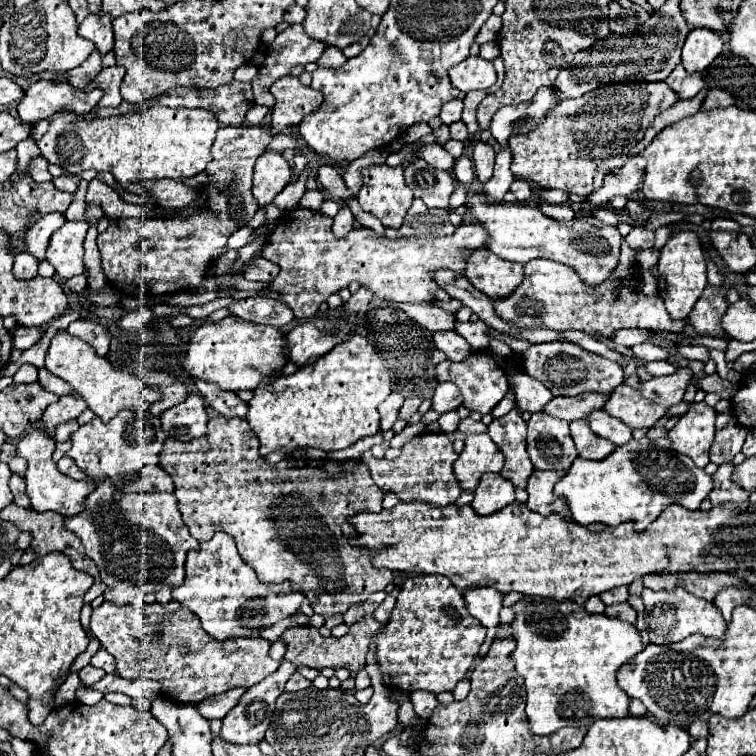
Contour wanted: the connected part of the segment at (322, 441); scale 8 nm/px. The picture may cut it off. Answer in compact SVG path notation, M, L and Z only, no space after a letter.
M355 334L347 344L339 344L315 364L267 384L265 390L259 384L247 402L247 420L259 434L259 456L267 456L277 448L319 448L333 452L379 432L377 406L389 394L391 376L379 352L367 338Z

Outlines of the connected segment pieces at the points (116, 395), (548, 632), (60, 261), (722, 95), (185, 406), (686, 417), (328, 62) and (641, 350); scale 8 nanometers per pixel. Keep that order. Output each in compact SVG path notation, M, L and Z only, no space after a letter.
M59 332L49 346L45 368L51 370L55 376L69 382L87 402L87 406L103 420L109 422L117 412L121 410L133 410L133 412L147 412L149 404L145 402L141 390L143 380L127 370L121 370L109 362L107 356L99 356L91 344L87 344L81 338L75 338L67 332Z
M525 598L521 602L517 602L513 606L515 610L515 620L511 622L511 630L513 630L513 636L517 640L517 648L515 652L511 654L511 660L515 660L515 668L517 672L525 678L525 686L527 686L527 724L529 724L529 730L539 734L539 736L549 736L565 726L573 726L573 728L579 728L579 730L587 730L591 726L593 720L597 718L623 718L623 716L629 716L629 704L631 704L631 698L617 686L617 672L629 664L641 650L643 650L643 642L641 642L641 636L637 632L637 628L633 624L627 624L623 620L617 620L617 618L607 618L605 614L587 614L583 608L575 608L575 604L561 604L557 600L551 600L551 598Z
M65 222L51 236L46 260L65 280L83 272L83 240L87 228L87 222Z
M711 90L707 94L707 100L703 102L703 110L713 110L713 108L727 108L727 106L733 106L735 104L735 98L725 92L725 90Z
M193 394L183 404L177 404L161 414L163 430L179 442L191 442L193 438L205 436L207 422L209 416L203 406L203 398Z
M693 402L689 412L683 414L667 434L671 448L679 454L687 454L699 468L705 468L715 434L715 416L715 408L705 402Z
M325 48L325 52L323 52L321 58L317 60L317 64L323 66L323 68L337 68L337 66L341 66L345 60L347 60L347 58L343 56L343 52L341 52L339 48Z
M649 340L633 346L631 354L635 354L637 358L641 358L645 362L649 362L649 360L669 360L669 356L671 356L671 352L667 348L655 344L655 342L649 342Z

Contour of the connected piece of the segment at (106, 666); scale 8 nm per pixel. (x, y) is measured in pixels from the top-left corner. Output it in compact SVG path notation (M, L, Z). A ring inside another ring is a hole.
M101 648L101 650L91 658L91 666L103 668L107 674L111 674L111 672L115 672L115 658Z

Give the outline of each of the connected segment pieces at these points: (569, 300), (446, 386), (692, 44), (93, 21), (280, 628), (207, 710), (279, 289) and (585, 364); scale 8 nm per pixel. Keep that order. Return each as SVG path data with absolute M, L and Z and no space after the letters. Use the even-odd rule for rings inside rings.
M531 260L525 264L525 280L523 284L507 298L497 300L495 310L503 320L519 324L521 328L553 328L553 330L581 330L589 336L613 338L613 334L621 328L649 328L649 330L667 330L667 332L683 332L687 320L671 320L667 316L665 304L659 296L645 296L639 290L641 270L639 266L631 266L623 284L615 272L609 274L605 282L599 286L585 284L577 272L569 266L551 260Z
M441 382L437 386L433 396L433 410L443 414L449 410L457 410L461 404L463 404L463 396L453 382Z
M695 28L689 32L683 44L683 68L689 74L703 72L723 50L723 40L719 34L707 28Z
M89 14L83 24L79 26L79 36L87 38L95 44L97 52L105 56L107 52L113 50L113 26L111 26L111 16L97 16Z
M285 618L285 620L279 620L275 626L261 630L261 636L263 636L263 638L267 638L269 642L275 642L275 638L279 638L279 636L281 636L287 628L291 628L291 626L299 626L299 624L297 624L297 620Z
M233 688L229 692L223 692L219 696L213 696L211 700L203 700L197 704L197 710L201 712L203 718L213 720L213 718L223 718L233 706L237 706L237 702L241 700L241 696L247 692L247 688Z
M295 208L281 214L277 220L273 232L267 236L265 246L261 248L261 256L275 262L281 270L277 278L269 284L267 290L277 292L281 296L281 302L285 302L297 320L311 318L319 304L325 302L331 294L339 292L341 288L347 288L353 280L359 284L367 284L371 290L379 290L379 296L393 300L393 302L431 302L433 292L439 290L435 280L431 280L431 272L439 268L451 268L453 272L465 270L465 260L461 256L461 248L483 248L483 240L487 238L487 232L479 228L477 224L461 224L455 228L451 236L445 238L381 238L373 230L351 230L347 236L337 238L332 232L333 219L317 210L307 208Z
M491 340L491 350L499 356L515 358L523 372L541 380L553 396L577 396L581 392L611 392L623 382L623 368L603 356L583 350L577 344L535 344L525 352L513 354L513 350L503 340Z

